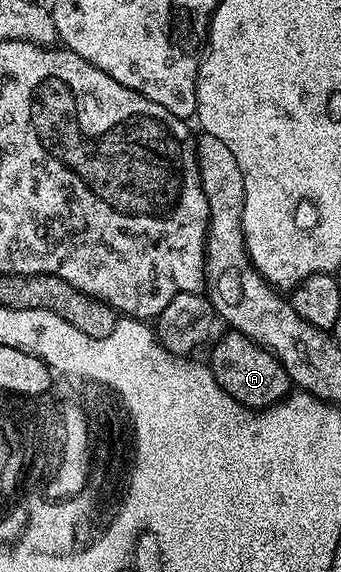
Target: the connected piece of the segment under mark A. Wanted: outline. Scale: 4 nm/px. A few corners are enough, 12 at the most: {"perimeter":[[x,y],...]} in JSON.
{"perimeter":[[235,331],[211,346],[214,379],[251,409],[293,388],[282,363]]}

